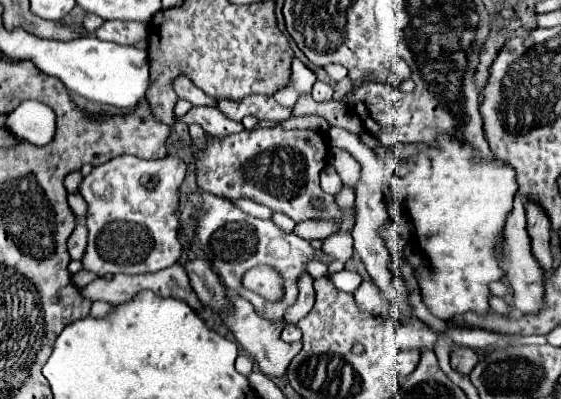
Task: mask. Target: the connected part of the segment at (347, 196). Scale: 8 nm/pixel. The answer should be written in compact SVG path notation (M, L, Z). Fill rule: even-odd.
M343 186L343 190L335 196L335 202L337 202L339 210L343 210L343 208L353 208L353 204L355 204L355 194L353 194L353 190L347 188L347 186Z

